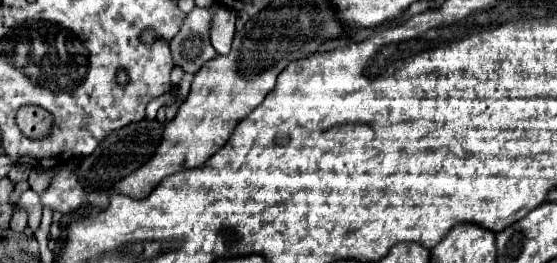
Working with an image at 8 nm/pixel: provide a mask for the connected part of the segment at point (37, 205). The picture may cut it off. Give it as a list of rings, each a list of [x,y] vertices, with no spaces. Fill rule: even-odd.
[[[26,191],[26,201],[20,199],[18,205],[24,207],[24,209],[28,211],[28,223],[30,223],[30,229],[32,229],[32,231],[38,231],[40,219],[42,219],[42,201],[40,201],[40,195],[34,193],[34,191]]]

